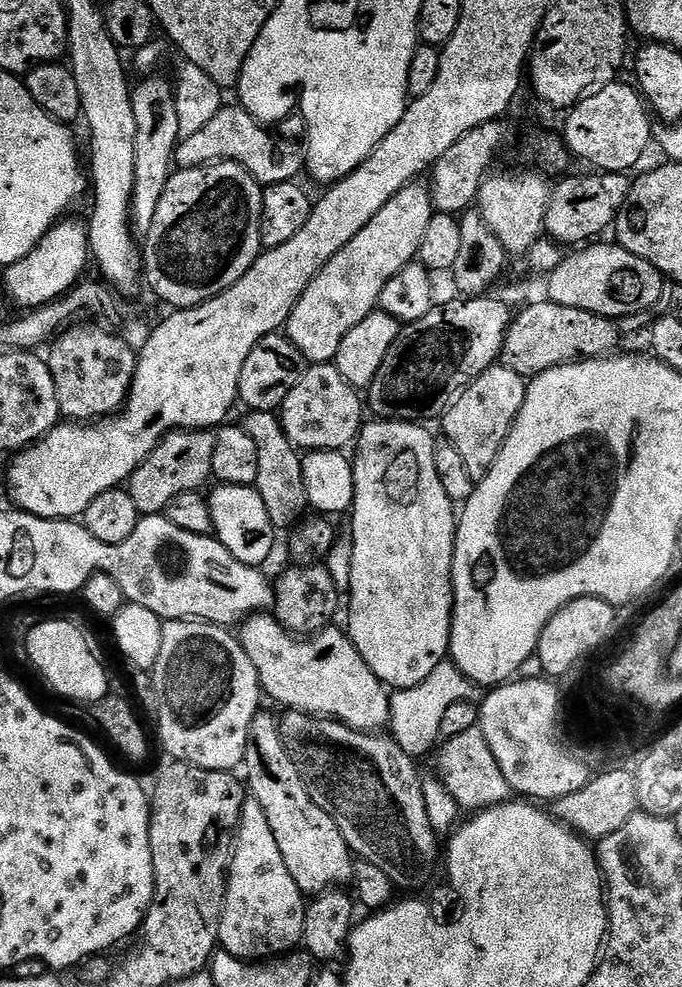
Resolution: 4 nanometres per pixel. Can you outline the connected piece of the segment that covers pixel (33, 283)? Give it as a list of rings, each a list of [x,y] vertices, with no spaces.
[[[61,219],[52,225],[48,233],[18,262],[3,269],[4,284],[12,295],[14,303],[20,310],[41,308],[50,302],[68,295],[77,284],[81,283],[84,267],[90,264],[90,245],[88,242],[88,225],[82,219]]]

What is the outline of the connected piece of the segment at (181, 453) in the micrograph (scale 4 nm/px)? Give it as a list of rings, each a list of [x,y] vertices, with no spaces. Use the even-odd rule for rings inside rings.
[[[202,428],[169,432],[164,441],[136,468],[135,474],[126,481],[126,490],[134,498],[141,517],[167,513],[168,507],[178,494],[199,492],[207,480],[213,479],[216,432]]]

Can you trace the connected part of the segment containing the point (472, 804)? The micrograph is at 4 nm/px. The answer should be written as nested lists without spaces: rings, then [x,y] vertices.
[[[476,724],[452,737],[448,742],[446,740],[439,752],[440,779],[463,811],[484,811],[509,799],[511,788],[502,774],[501,767],[498,766],[497,759],[494,758],[481,725]]]

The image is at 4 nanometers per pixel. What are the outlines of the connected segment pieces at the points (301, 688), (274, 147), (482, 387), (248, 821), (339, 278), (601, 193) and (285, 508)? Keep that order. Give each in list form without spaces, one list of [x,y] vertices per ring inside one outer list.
[[[267,611],[249,616],[240,630],[239,642],[254,670],[258,670],[263,695],[277,700],[281,709],[339,720],[360,732],[375,733],[389,727],[392,718],[389,689],[366,666],[347,631],[339,632],[336,626],[329,626],[311,638],[299,640]]]
[[[225,106],[220,109],[202,130],[183,137],[176,145],[174,164],[176,168],[200,168],[204,164],[218,164],[221,160],[232,160],[240,164],[260,183],[261,186],[295,181],[299,172],[306,168],[306,152],[296,140],[283,140],[272,133],[271,127],[254,119],[243,106]]]
[[[493,366],[487,368],[474,383],[468,385],[444,413],[443,435],[458,450],[458,454],[462,454],[466,470],[470,470],[477,482],[490,470],[490,466],[496,463],[506,438],[520,419],[520,411],[527,398],[528,384],[525,377],[509,368]]]
[[[245,799],[238,843],[228,874],[228,896],[224,899],[219,947],[240,960],[253,962],[291,953],[304,939],[305,907],[306,897],[286,870],[282,850],[278,850],[274,830],[270,830],[262,806],[257,800]]]
[[[424,182],[407,184],[374,218],[316,275],[314,282],[298,298],[286,325],[286,334],[302,350],[309,365],[335,361],[342,338],[362,322],[371,312],[377,311],[384,284],[407,264],[419,257],[422,237],[430,226],[434,214],[432,194]]]
[[[597,171],[592,175],[596,176],[565,175],[565,180],[553,187],[550,202],[546,206],[544,223],[545,233],[551,239],[557,242],[569,240],[572,246],[576,246],[581,242],[592,242],[603,237],[600,235],[615,225],[616,216],[622,210],[632,189],[632,180],[623,172]]]
[[[249,411],[247,415],[242,420],[242,426],[248,431],[250,438],[254,438],[254,446],[258,446],[258,478],[254,487],[262,494],[262,502],[266,502],[270,522],[274,522],[276,529],[292,530],[305,519],[310,508],[301,453],[285,434],[276,412]]]

